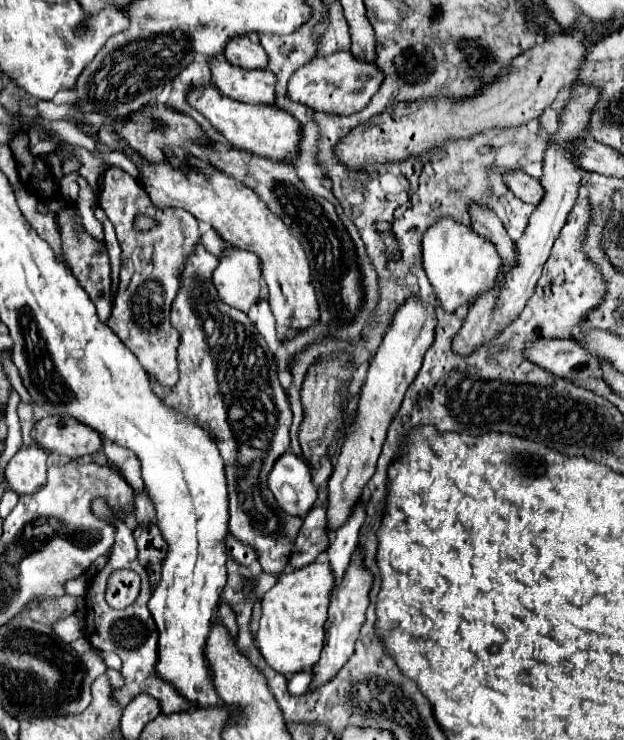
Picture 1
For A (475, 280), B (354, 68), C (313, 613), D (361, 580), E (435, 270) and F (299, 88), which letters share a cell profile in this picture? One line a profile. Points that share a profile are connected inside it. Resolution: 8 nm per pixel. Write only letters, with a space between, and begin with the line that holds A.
A E
B F
C
D

